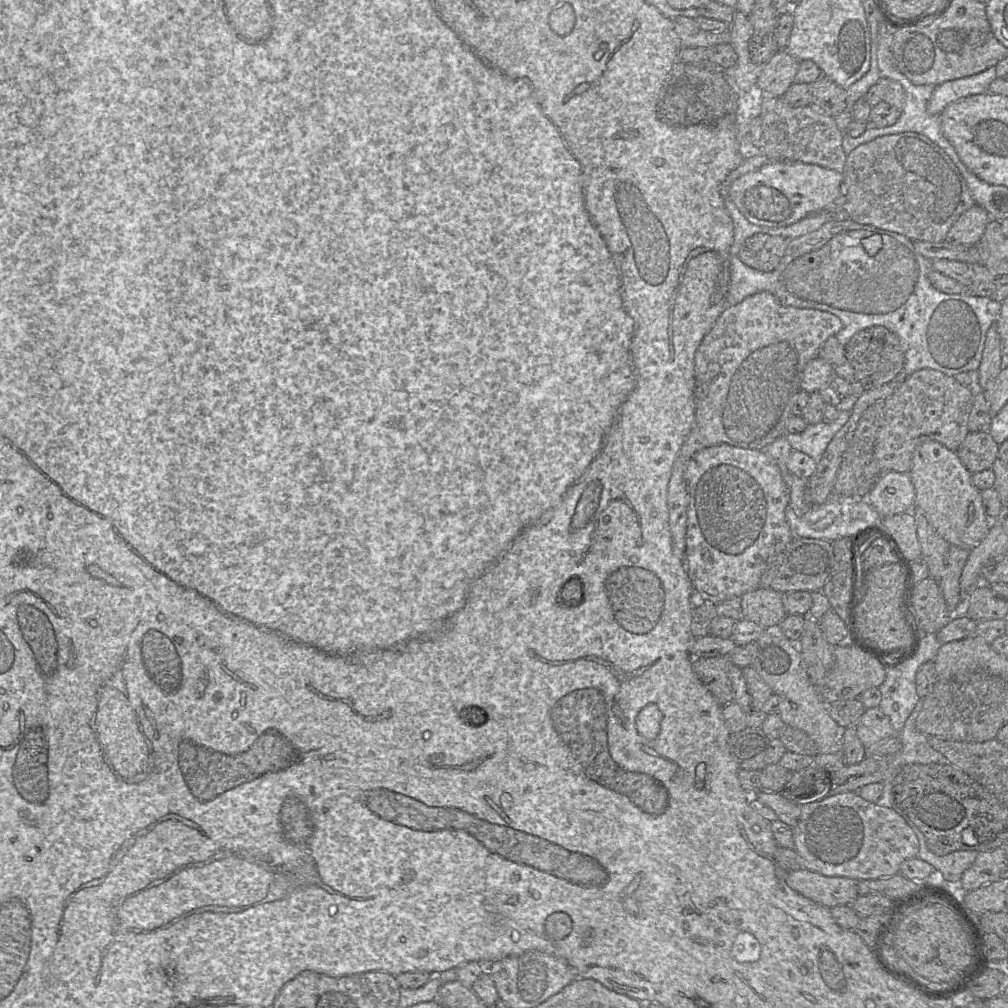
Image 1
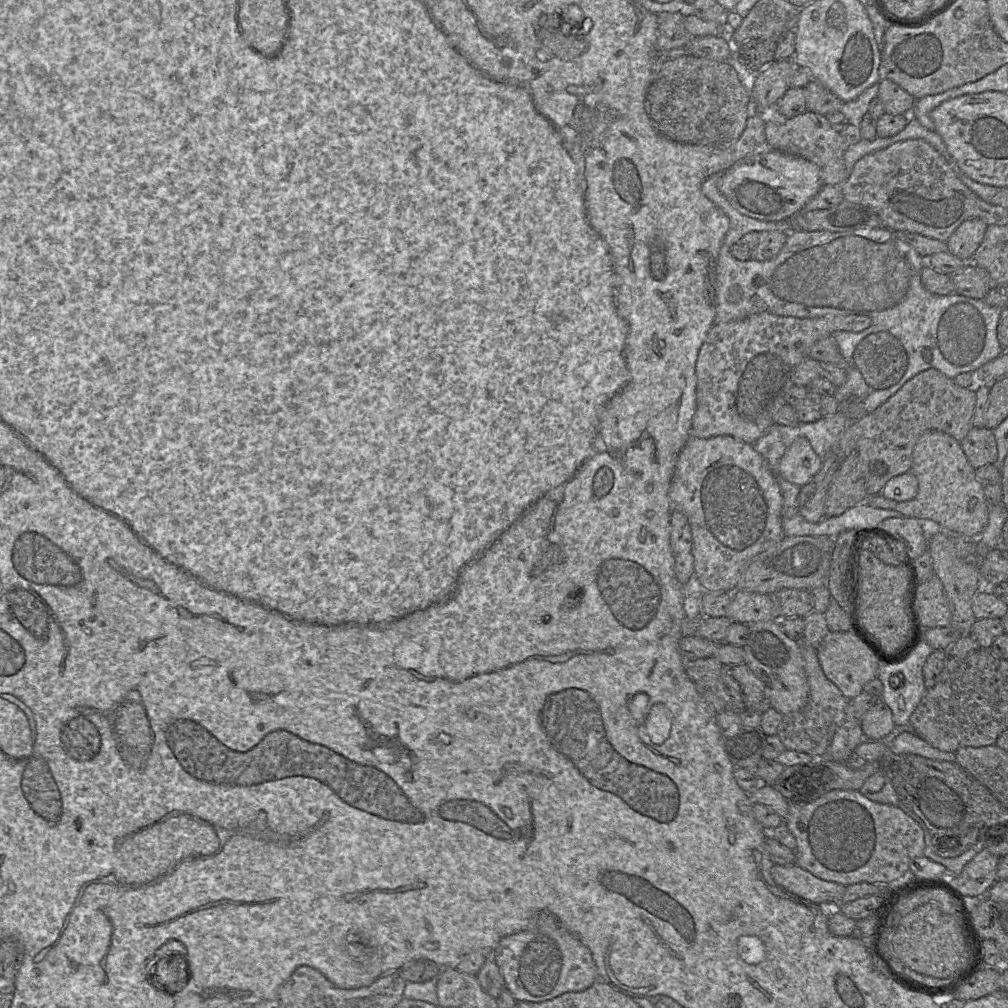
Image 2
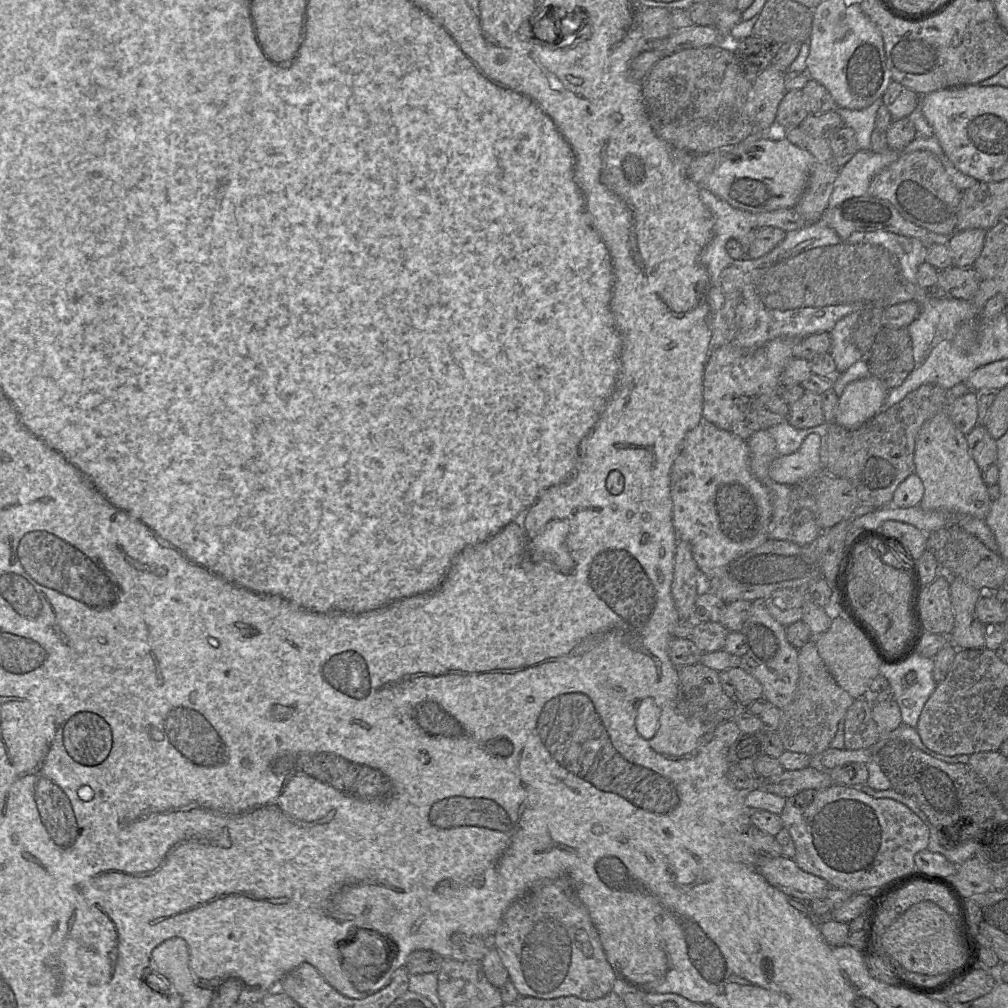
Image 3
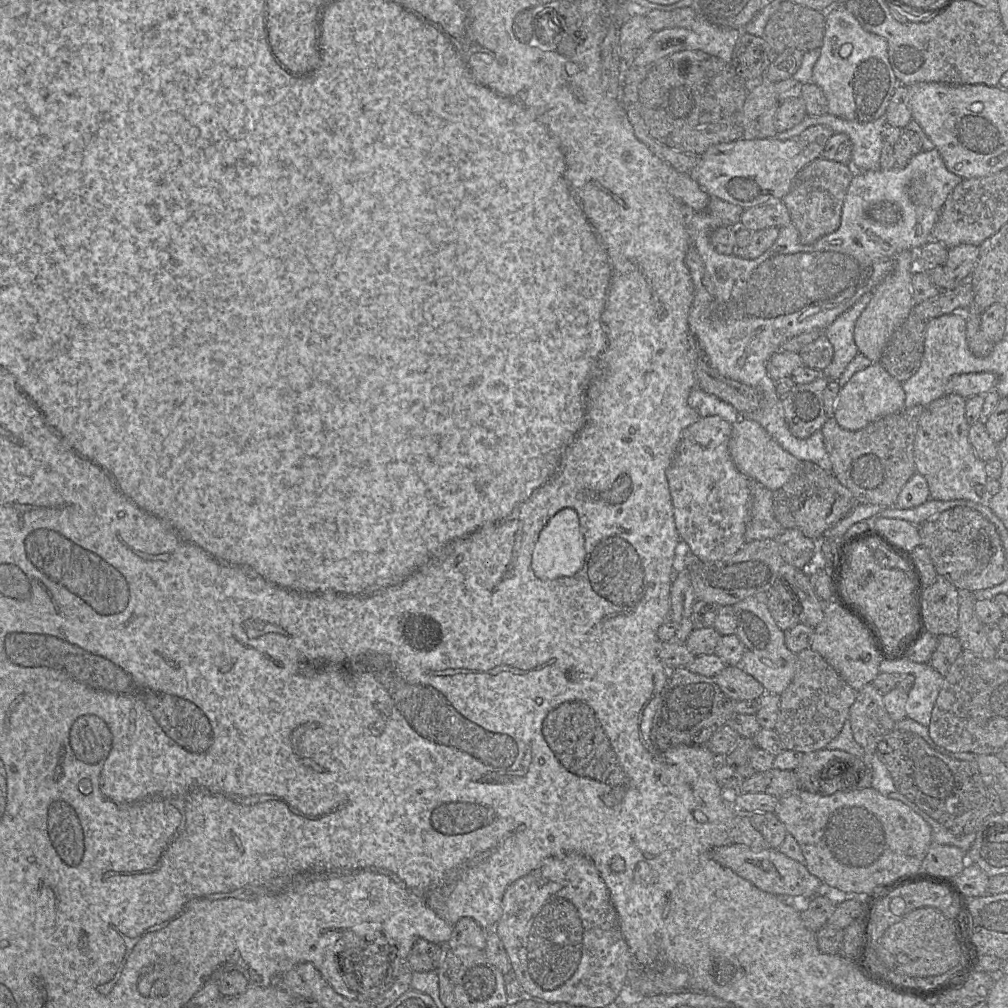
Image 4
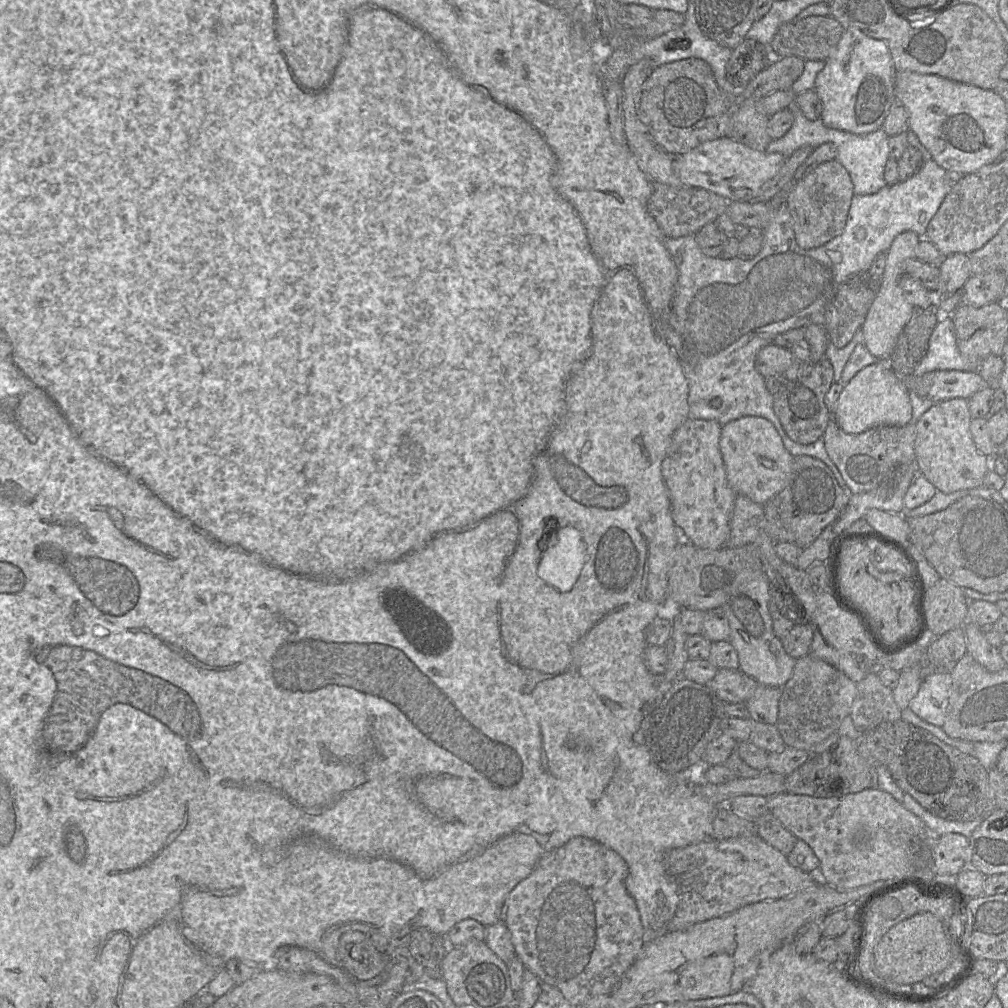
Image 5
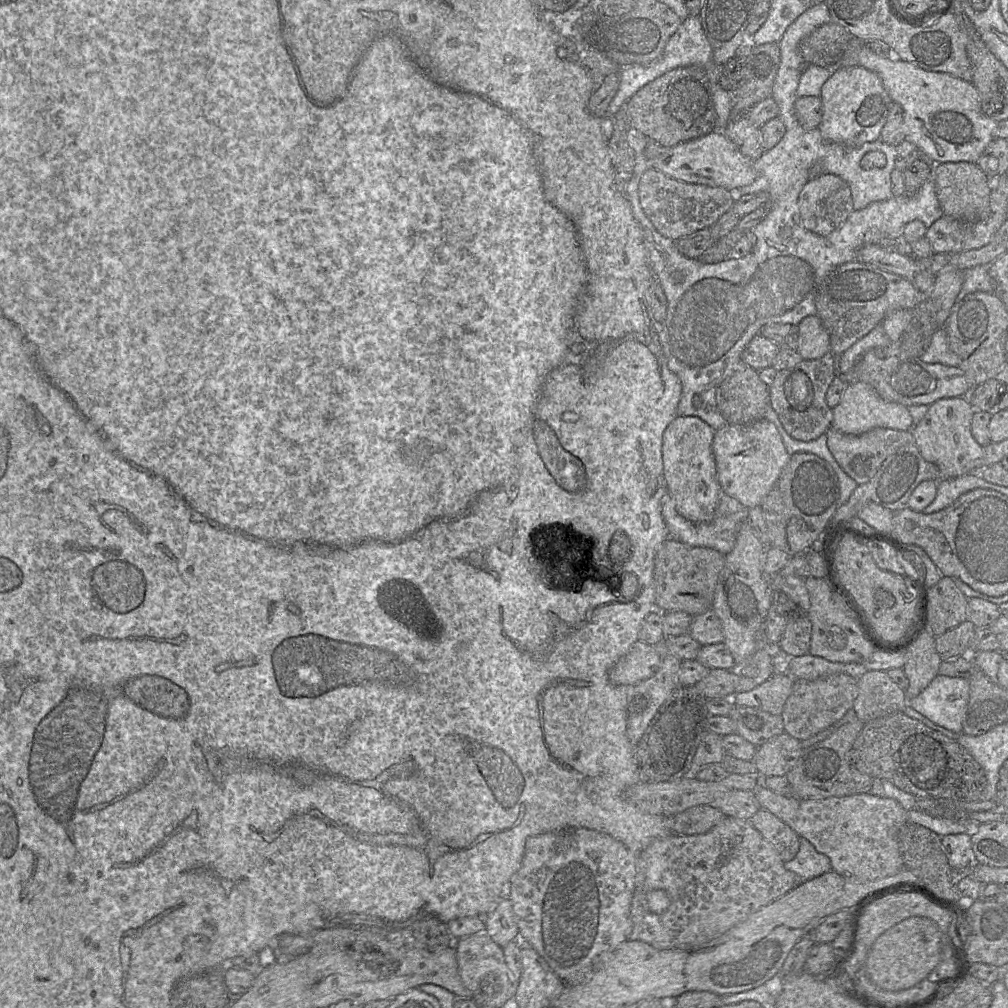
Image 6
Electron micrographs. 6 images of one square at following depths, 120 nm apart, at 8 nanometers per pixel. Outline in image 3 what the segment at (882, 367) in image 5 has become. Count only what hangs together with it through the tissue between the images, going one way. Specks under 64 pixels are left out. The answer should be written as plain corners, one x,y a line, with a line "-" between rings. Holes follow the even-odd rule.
868,376
849,383
836,406
835,422
846,429
857,429
885,407
889,389
877,378

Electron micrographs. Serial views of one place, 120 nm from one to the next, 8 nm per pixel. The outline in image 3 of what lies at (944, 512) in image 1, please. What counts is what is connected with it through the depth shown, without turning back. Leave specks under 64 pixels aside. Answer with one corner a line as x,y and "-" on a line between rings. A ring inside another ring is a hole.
938,413
920,428
914,451
914,472
924,487
919,507
924,510
950,510
985,519
991,504
982,469
972,458
966,436
946,413

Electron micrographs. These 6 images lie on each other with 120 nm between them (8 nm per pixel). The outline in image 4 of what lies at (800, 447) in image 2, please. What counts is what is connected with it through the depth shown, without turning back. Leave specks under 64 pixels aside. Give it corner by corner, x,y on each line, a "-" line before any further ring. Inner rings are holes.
739,418
732,424
729,451
739,472
772,492
781,488
800,466
800,461
784,450
758,422
748,418

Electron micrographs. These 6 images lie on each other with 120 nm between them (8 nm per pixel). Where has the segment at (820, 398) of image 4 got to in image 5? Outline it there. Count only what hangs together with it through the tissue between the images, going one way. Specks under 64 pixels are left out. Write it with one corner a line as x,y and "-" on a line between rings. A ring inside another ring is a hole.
822,358
814,363
812,372
798,380
789,381
787,388
773,395
773,409
787,435
800,444
811,444
823,437
831,412
825,404
825,395
834,379
832,363

